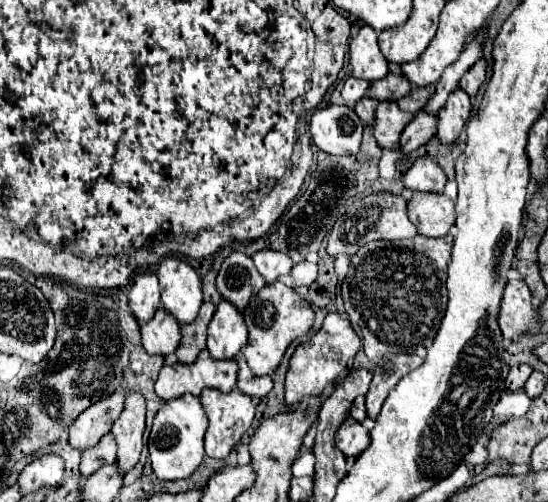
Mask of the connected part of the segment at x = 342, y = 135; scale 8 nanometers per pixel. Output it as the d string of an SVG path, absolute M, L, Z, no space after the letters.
M328 105L314 111L310 135L314 145L328 155L356 155L360 151L364 125L346 105Z

